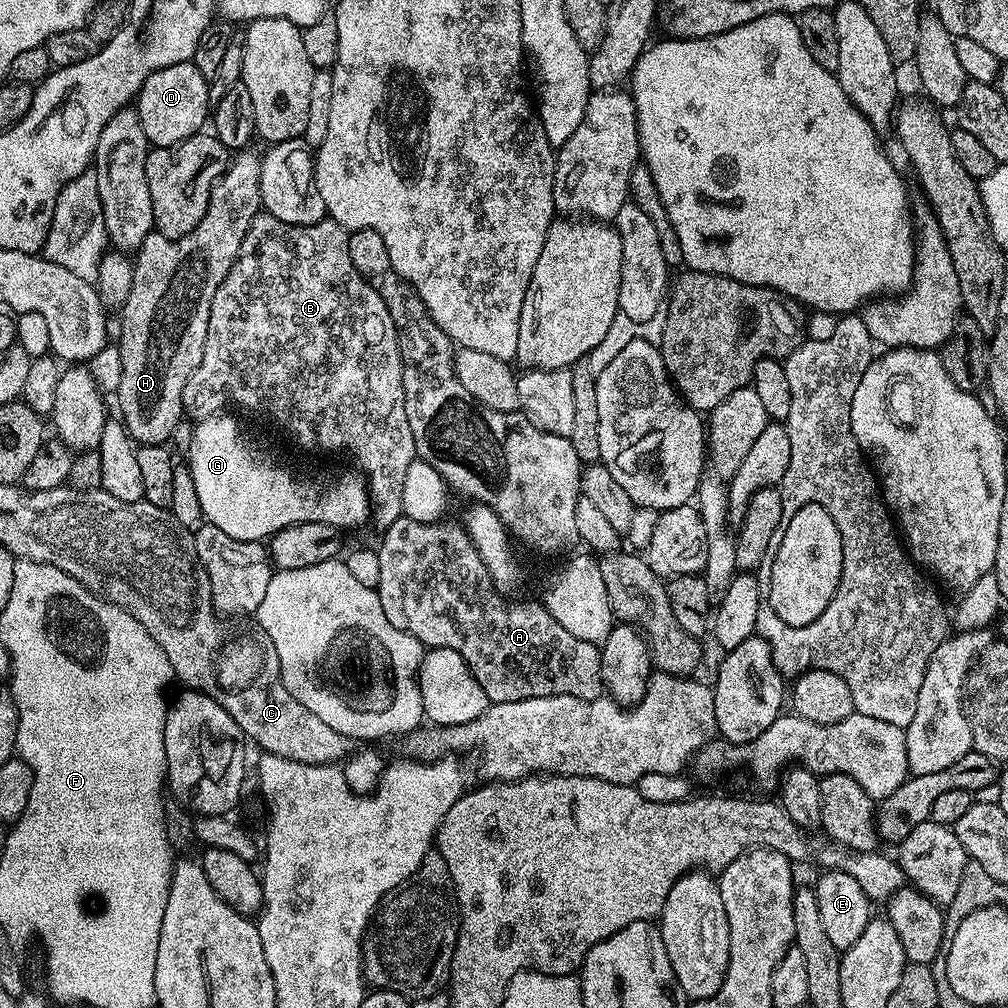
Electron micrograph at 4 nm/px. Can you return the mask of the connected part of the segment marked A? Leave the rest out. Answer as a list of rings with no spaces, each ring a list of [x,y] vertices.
[[[395,520],[383,529],[378,543],[378,563],[382,565],[379,593],[386,618],[398,630],[409,632],[425,649],[458,650],[470,666],[470,674],[486,690],[486,698],[494,704],[518,702],[543,696],[573,696],[583,700],[599,700],[604,692],[602,662],[597,645],[582,642],[563,626],[558,626],[543,603],[507,604],[491,580],[478,550],[459,523],[414,522]]]

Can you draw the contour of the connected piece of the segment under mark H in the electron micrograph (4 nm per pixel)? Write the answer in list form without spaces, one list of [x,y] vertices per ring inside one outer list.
[[[240,150],[228,161],[228,170],[212,187],[212,197],[206,214],[190,234],[177,240],[167,240],[153,231],[134,253],[132,285],[120,313],[120,341],[122,380],[116,387],[114,399],[120,403],[119,419],[137,445],[164,444],[167,436],[180,424],[185,415],[184,391],[186,382],[202,362],[206,334],[210,322],[210,306],[218,286],[230,274],[230,266],[238,258],[240,244],[246,238],[256,216],[261,215],[260,156],[252,150]]]

